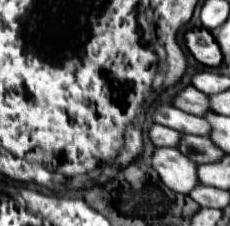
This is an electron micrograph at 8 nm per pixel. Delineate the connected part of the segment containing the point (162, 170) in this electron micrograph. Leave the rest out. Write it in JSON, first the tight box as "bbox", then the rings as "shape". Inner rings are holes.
{"bbox":[151,148,201,196],"shape":[[[157,148],[151,162],[163,184],[173,192],[187,196],[195,186],[201,184],[197,178],[197,164],[177,148]]]}

